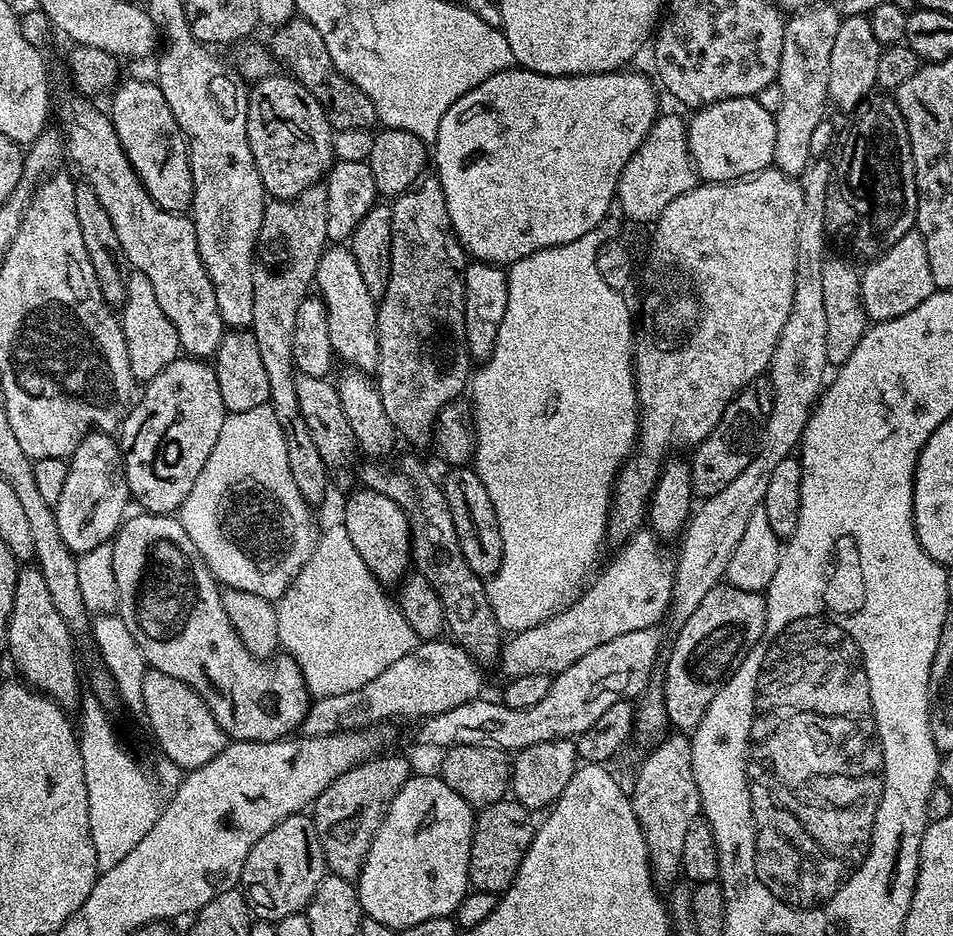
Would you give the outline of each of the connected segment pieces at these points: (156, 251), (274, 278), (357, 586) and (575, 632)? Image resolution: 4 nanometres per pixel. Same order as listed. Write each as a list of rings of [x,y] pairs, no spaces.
[[[72,94],[60,104],[67,159],[76,163],[77,170],[84,175],[83,183],[92,187],[106,214],[110,214],[123,259],[135,271],[150,278],[158,306],[174,322],[181,349],[192,358],[215,357],[226,329],[222,314],[218,314],[218,302],[214,302],[214,286],[198,254],[198,238],[192,221],[187,215],[167,212],[153,202],[134,166],[130,166],[122,142],[118,142],[111,115],[92,104],[95,103],[91,99],[80,94]]]
[[[319,182],[289,200],[269,199],[264,205],[262,230],[256,239],[256,258],[252,266],[254,318],[250,331],[256,340],[258,354],[262,354],[266,382],[270,382],[270,407],[274,410],[274,418],[278,418],[278,426],[282,426],[282,438],[286,438],[290,478],[294,478],[302,498],[310,506],[316,506],[323,498],[330,470],[322,462],[310,426],[306,426],[306,418],[302,418],[302,409],[298,406],[294,318],[298,316],[298,306],[313,287],[319,259],[330,244],[326,234],[327,193],[327,187]]]
[[[343,522],[330,525],[310,552],[311,548],[308,561],[306,556],[295,569],[294,582],[274,604],[279,647],[298,662],[313,697],[350,694],[410,654],[418,639],[408,628],[397,601],[384,593],[385,585],[377,582],[362,562],[362,554],[350,542]]]
[[[637,530],[621,544],[624,545],[612,564],[571,603],[553,612],[538,626],[509,635],[503,641],[498,665],[505,672],[505,677],[561,672],[574,666],[578,658],[590,654],[590,650],[602,646],[602,642],[610,642],[618,638],[618,634],[630,634],[630,630],[656,628],[659,620],[665,619],[672,602],[675,559],[671,555],[664,556],[660,549],[662,541],[651,530]]]

